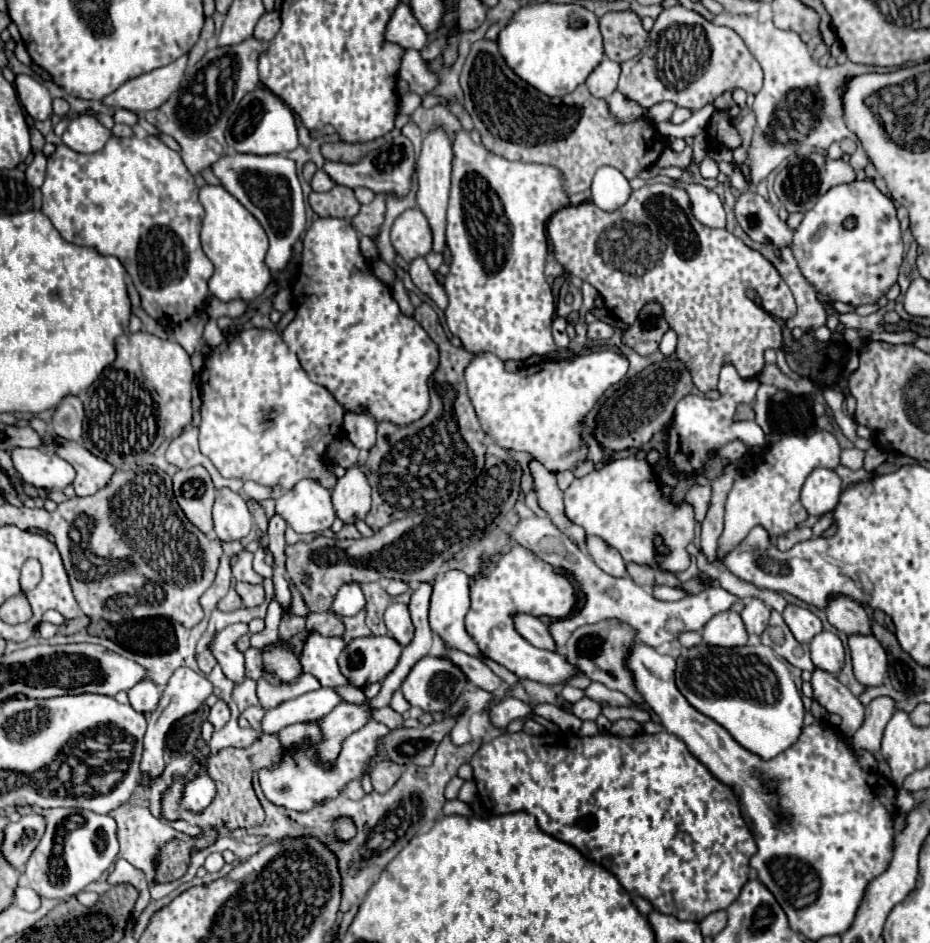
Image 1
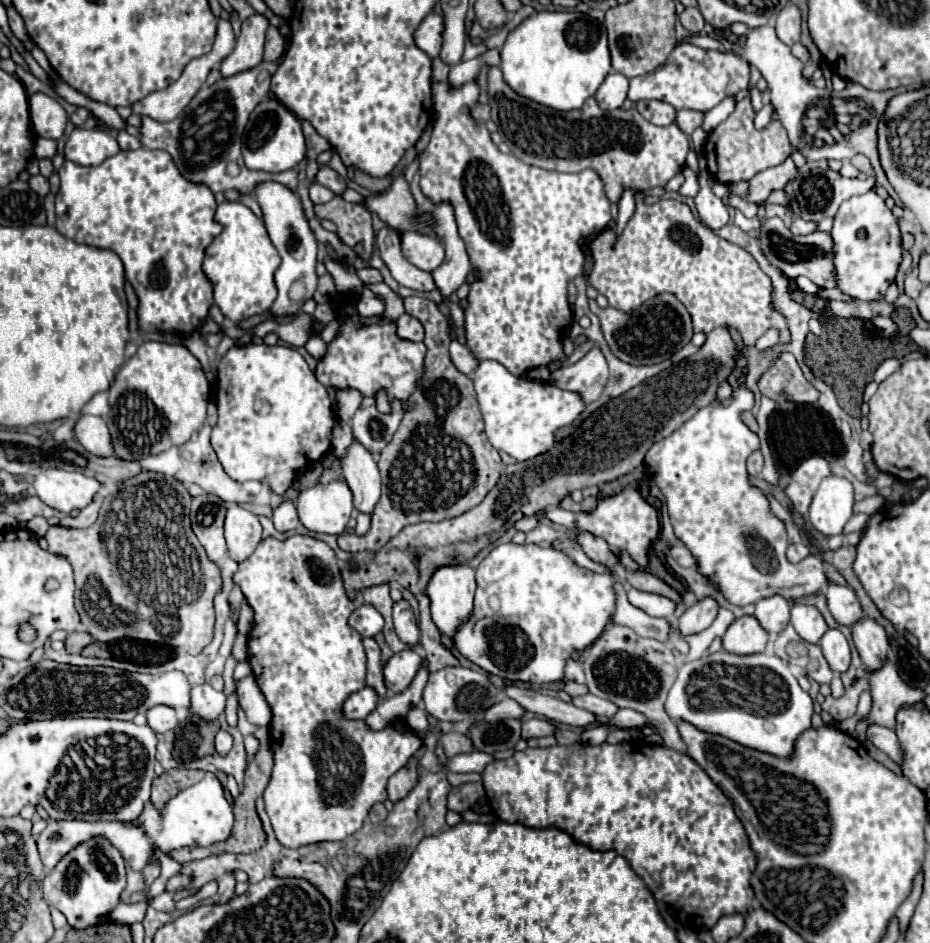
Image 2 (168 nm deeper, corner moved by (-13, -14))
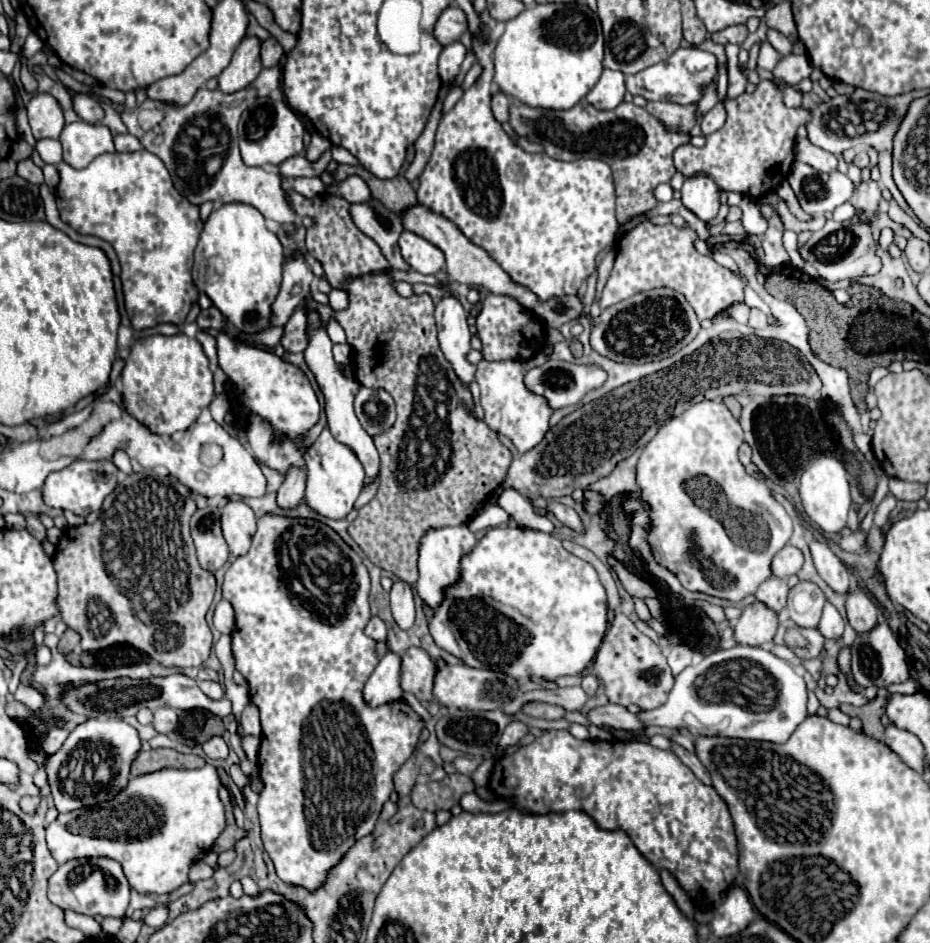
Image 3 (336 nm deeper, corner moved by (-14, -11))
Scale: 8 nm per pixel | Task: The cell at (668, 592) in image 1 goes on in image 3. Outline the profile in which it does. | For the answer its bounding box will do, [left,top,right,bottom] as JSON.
[430,527,608,679]

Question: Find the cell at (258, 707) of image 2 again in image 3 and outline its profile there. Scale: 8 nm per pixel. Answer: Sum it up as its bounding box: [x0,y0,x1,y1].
[240,703,260,737]

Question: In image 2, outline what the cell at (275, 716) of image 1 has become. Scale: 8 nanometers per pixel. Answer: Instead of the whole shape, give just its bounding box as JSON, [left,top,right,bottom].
[343,686,381,720]

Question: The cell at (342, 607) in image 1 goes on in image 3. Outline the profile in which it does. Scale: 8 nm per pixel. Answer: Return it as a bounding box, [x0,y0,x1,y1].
[366,617,386,641]

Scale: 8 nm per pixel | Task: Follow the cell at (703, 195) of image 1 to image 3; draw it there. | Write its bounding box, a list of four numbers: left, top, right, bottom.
[682,177,720,221]

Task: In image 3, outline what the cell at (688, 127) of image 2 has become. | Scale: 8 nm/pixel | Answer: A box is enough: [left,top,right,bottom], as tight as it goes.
[696,89,718,117]

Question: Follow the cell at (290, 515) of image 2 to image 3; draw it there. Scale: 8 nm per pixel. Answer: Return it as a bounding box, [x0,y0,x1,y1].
[278,469,306,509]

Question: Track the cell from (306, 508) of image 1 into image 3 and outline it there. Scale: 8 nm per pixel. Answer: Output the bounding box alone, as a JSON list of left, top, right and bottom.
[304,429,364,519]

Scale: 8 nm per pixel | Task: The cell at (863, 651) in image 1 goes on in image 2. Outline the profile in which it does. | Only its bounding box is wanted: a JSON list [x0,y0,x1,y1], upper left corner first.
[851,616,889,672]

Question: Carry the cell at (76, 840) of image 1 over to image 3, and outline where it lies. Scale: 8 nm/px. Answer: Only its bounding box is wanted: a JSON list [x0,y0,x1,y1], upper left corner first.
[48,857,130,917]

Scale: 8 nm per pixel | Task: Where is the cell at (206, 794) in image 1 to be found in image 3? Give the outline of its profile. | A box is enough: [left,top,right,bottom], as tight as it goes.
[46,765,226,895]

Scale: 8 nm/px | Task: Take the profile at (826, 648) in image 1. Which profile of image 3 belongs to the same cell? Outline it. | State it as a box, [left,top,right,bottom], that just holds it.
[818,603,844,641]

